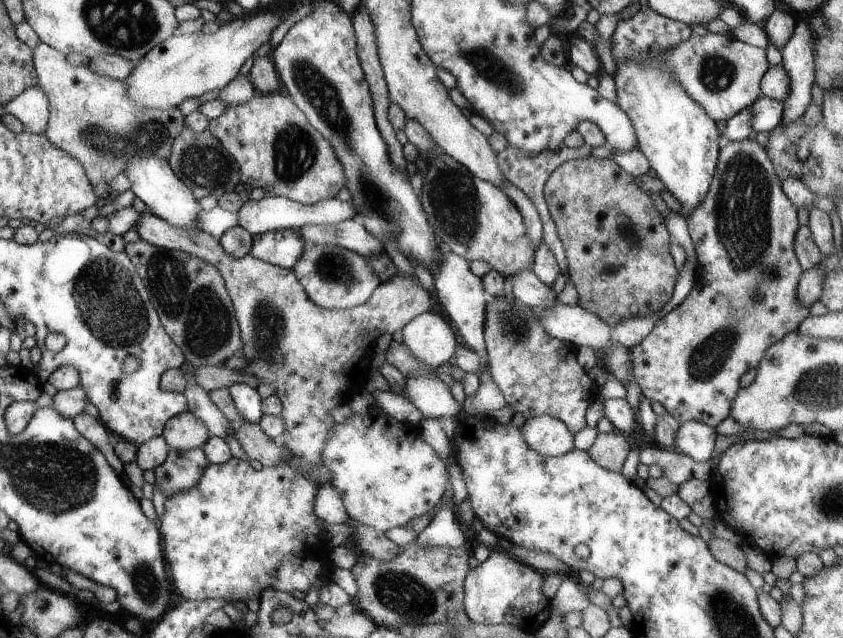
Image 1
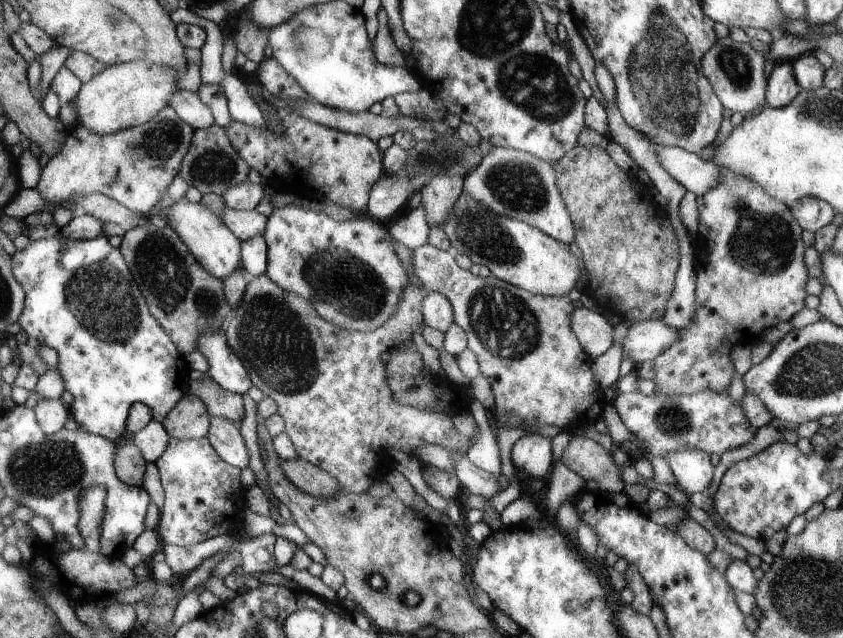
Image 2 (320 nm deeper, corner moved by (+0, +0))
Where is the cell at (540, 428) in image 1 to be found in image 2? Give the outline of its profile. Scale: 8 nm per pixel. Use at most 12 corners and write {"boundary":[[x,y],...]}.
{"boundary":[[526,434],[512,446],[517,471],[544,478],[554,462],[552,438]]}

